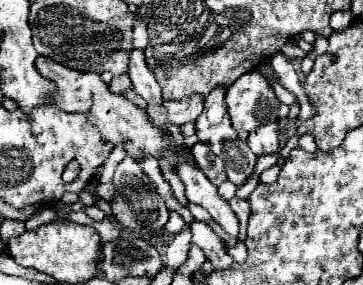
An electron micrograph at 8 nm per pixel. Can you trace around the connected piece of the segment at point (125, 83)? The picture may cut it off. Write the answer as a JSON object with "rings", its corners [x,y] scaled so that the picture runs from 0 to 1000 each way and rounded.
{"rings":[[[331,260],[331,267],[314,267],[309,288],[298,295],[298,309],[314,323],[314,330],[342,330],[347,316],[364,316],[364,288],[347,260]]]}

